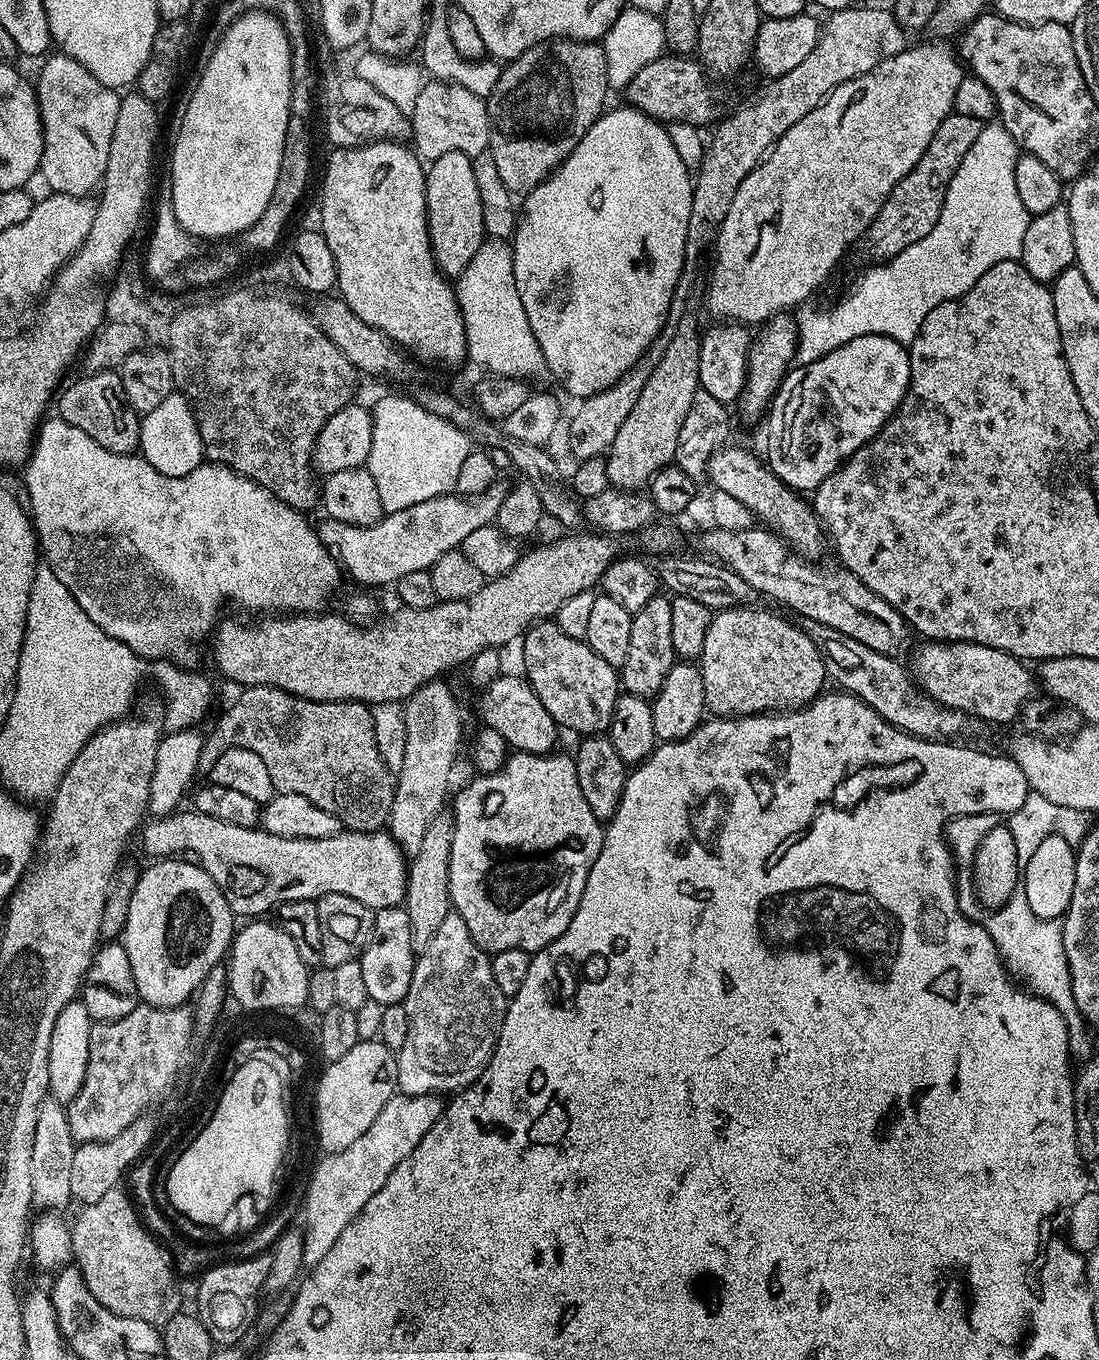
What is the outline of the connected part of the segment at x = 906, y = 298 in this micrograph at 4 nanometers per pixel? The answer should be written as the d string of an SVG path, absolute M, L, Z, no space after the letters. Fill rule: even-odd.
M999 122L985 123L978 134L978 142L974 142L974 146L970 146L970 151L966 153L966 158L962 158L962 166L958 166L958 174L954 174L954 178L946 190L944 205L942 206L940 217L934 226L934 230L930 230L930 234L926 234L926 238L914 242L914 246L906 246L906 250L902 250L902 254L898 254L892 260L873 263L871 265L873 268L866 269L857 278L856 285L852 288L852 293L849 296L842 297L840 304L834 305L832 309L824 308L819 312L818 309L812 308L809 312L801 311L799 313L801 316L798 316L795 363L801 365L814 362L818 358L830 354L830 350L838 350L838 346L846 346L846 342L850 342L854 338L865 336L866 334L878 334L886 338L894 338L899 344L905 346L912 344L918 334L918 330L922 326L922 322L926 318L926 314L930 314L930 310L934 310L934 306L942 306L942 302L953 300L962 294L966 294L966 290L970 290L970 286L974 286L974 282L978 282L978 278L982 278L982 274L986 274L986 270L990 270L990 266L998 266L998 262L1006 262L1007 260L1019 260L1022 254L1022 238L1026 238L1026 226L1030 219L1026 206L1022 206L1022 198L1018 198L1018 186L1014 186L1016 159L1021 154L1021 149L1014 142L1010 130L1006 130L1004 125Z

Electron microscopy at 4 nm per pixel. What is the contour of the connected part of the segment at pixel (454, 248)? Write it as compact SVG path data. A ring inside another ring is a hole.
M458 150L442 154L442 158L427 165L426 210L428 211L428 233L430 246L440 271L449 278L459 278L470 266L470 258L478 254L486 239L482 226L482 201L478 199L478 185L474 183L473 157Z

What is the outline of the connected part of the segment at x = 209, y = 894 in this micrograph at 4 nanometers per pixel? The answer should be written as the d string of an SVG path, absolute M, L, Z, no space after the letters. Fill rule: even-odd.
M160 858L137 875L122 933L126 958L134 970L134 986L138 986L141 1001L156 1008L178 1008L190 1001L206 974L229 955L234 935L234 913L214 878L199 863L180 859L188 858Z

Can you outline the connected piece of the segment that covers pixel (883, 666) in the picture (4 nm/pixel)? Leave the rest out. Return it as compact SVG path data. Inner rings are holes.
M801 616L798 623L801 630L810 638L810 642L814 642L814 646L818 646L820 657L824 659L825 673L831 679L833 676L840 683L837 685L843 691L857 696L862 702L866 702L866 706L873 708L886 722L890 722L896 728L900 728L912 736L919 736L921 740L952 742L959 737L956 735L964 728L965 713L960 712L957 708L942 706L937 700L926 695L916 683L909 669L905 665L905 669L900 665L901 661L897 657L878 654L878 650L870 650L870 646L866 646L862 642L854 642L854 638L850 638L830 626L822 626L822 622L814 622L814 618Z

